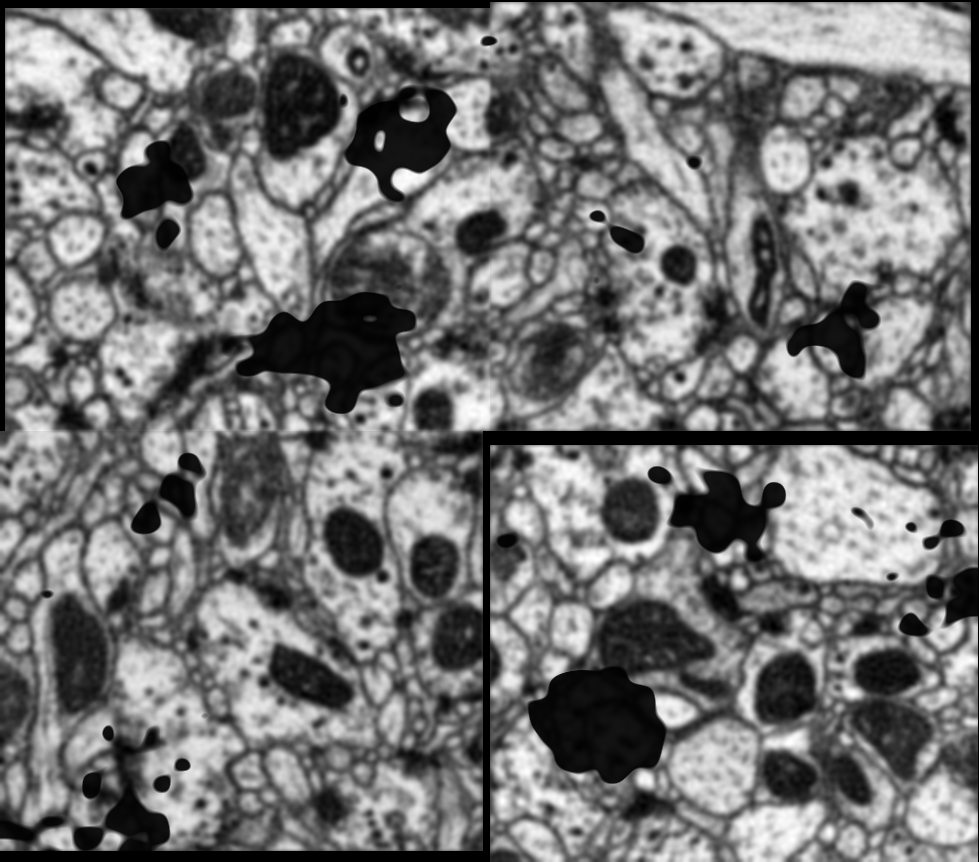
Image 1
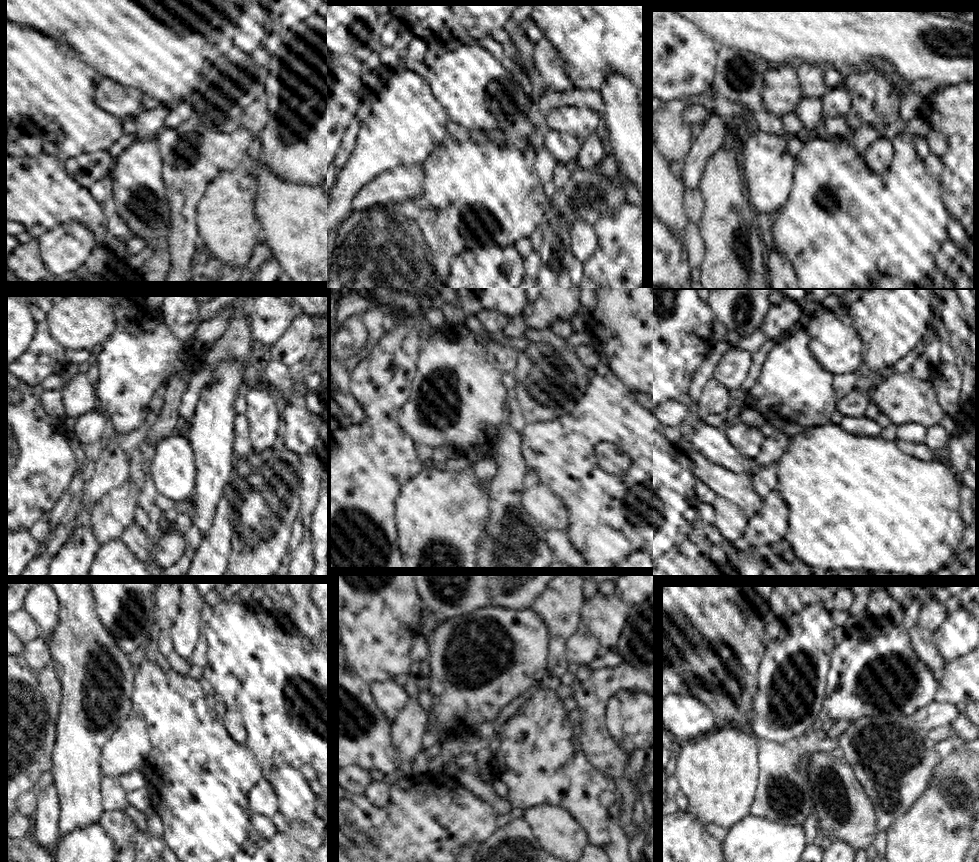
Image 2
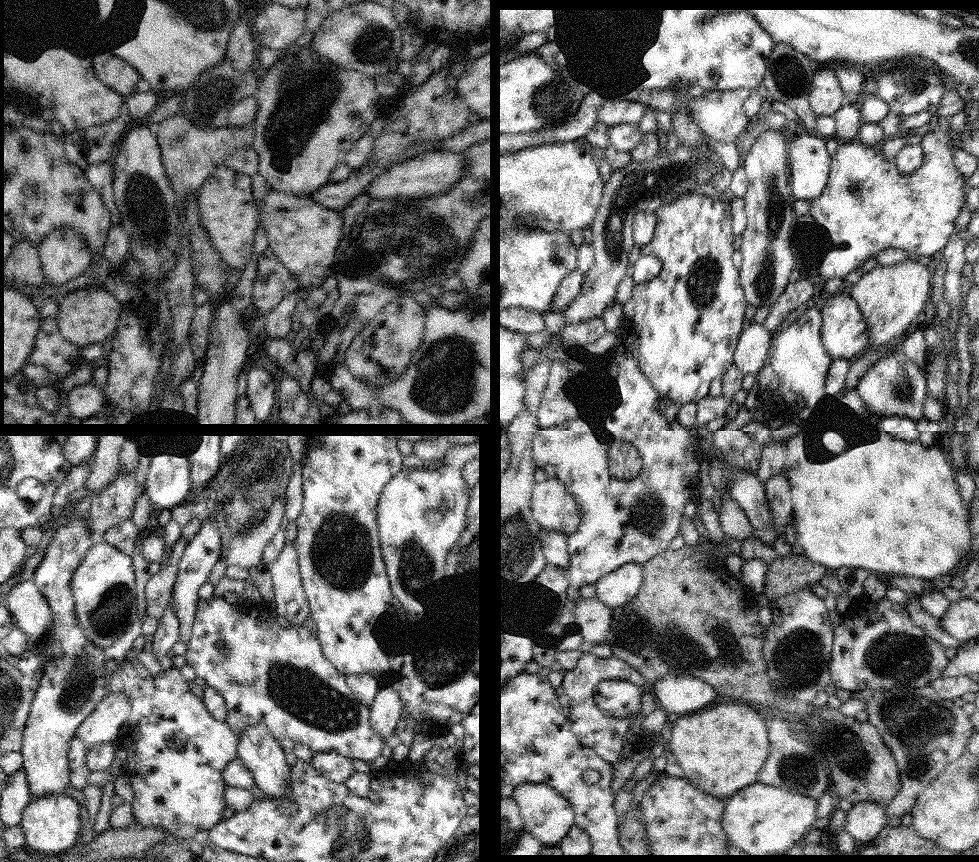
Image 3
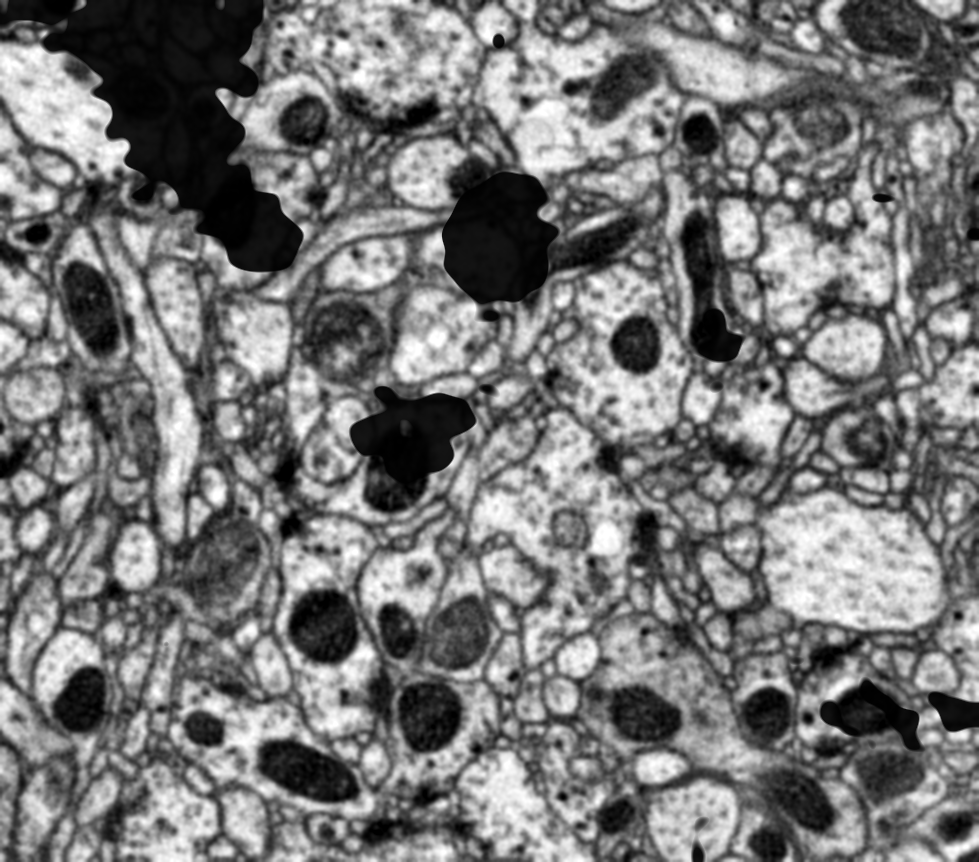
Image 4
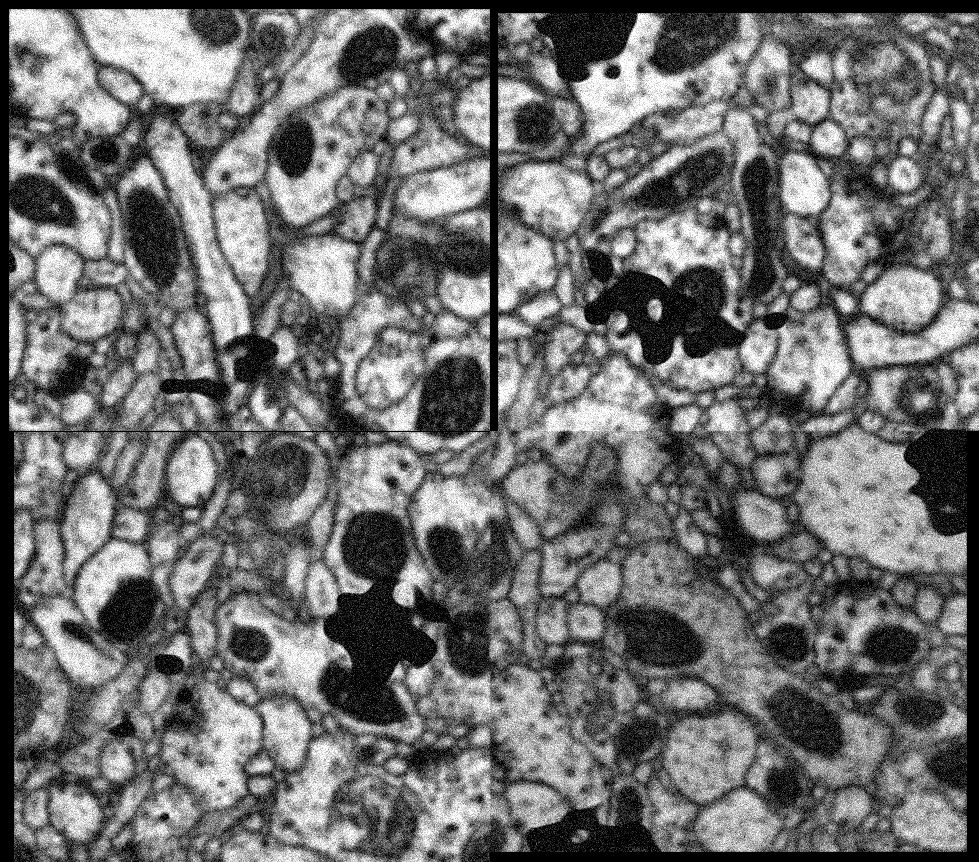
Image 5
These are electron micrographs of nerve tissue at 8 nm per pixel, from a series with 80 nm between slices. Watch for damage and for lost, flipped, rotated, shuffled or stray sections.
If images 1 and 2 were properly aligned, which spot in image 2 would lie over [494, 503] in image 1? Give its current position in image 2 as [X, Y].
[504, 491]

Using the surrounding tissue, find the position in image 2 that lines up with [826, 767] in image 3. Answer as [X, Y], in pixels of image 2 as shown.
[809, 800]

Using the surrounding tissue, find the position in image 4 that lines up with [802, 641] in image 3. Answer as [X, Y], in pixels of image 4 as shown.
[767, 702]

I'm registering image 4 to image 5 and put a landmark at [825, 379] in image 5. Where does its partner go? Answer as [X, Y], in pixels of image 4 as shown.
[771, 424]

